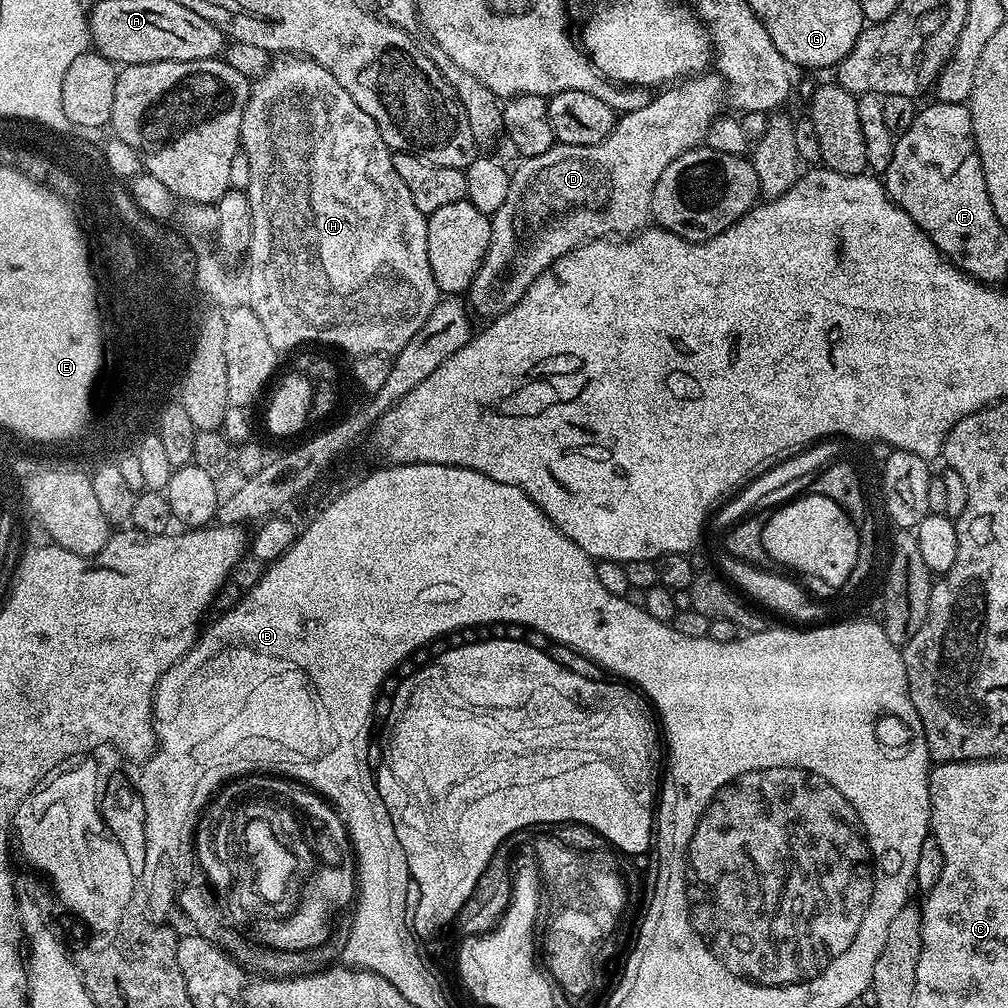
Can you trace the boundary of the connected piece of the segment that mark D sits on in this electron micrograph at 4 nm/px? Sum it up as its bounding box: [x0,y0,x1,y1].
[466,70,726,318]

